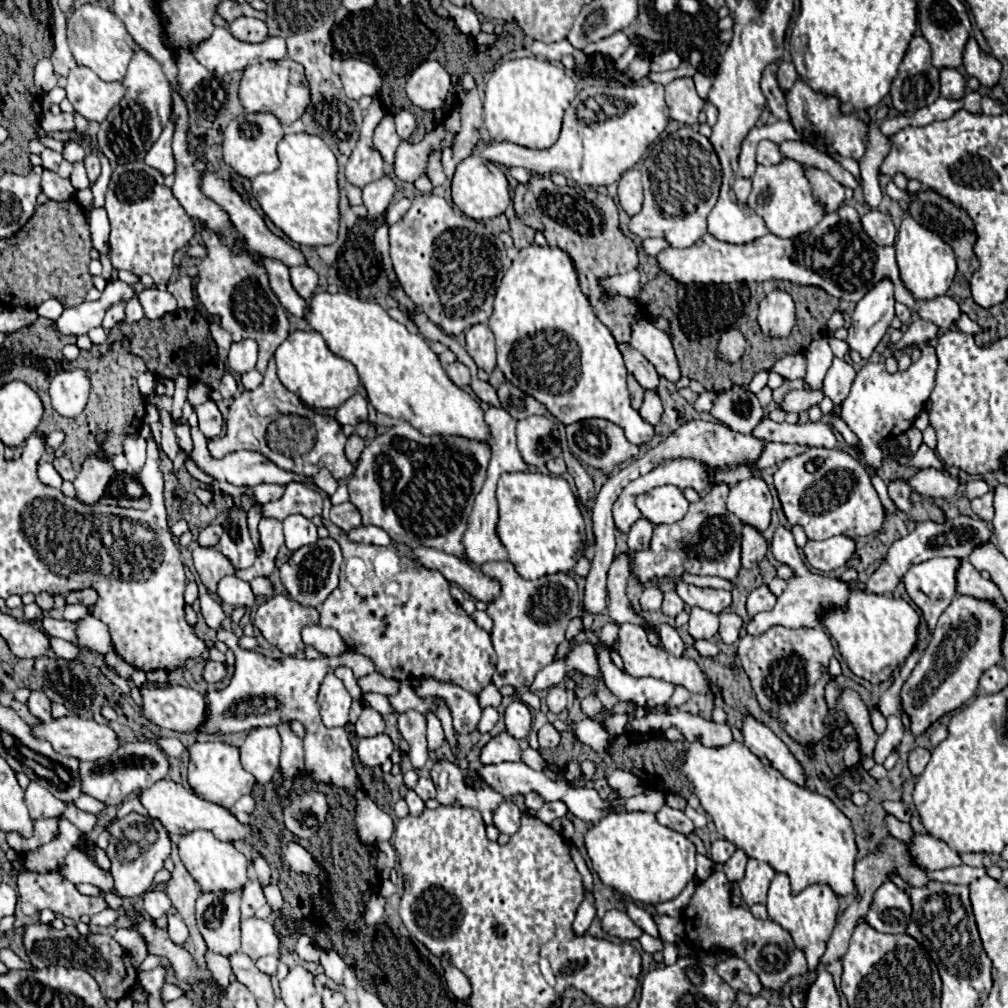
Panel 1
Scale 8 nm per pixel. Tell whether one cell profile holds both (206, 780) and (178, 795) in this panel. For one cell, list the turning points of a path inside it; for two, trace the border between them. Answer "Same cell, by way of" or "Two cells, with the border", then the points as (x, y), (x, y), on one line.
Two cells, with the border (189, 787), (198, 796), (204, 798), (204, 800), (215, 802), (216, 804), (223, 806), (224, 808), (229, 808), (233, 810)

